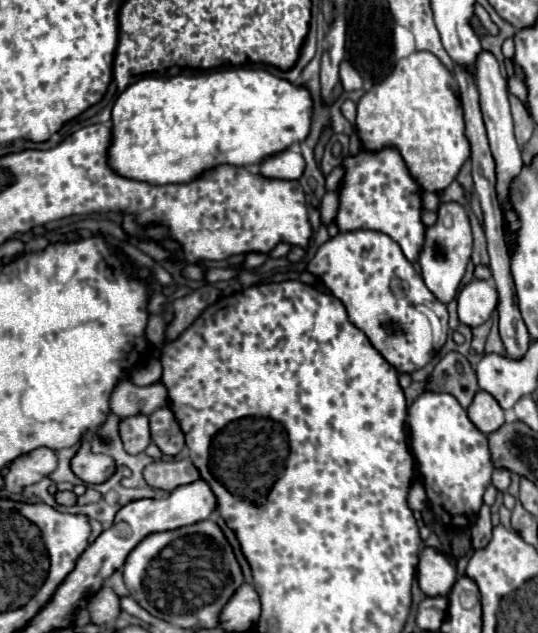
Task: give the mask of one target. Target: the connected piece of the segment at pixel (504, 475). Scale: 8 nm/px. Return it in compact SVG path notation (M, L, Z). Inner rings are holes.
M496 468L492 474L492 484L504 492L510 486L510 472L506 472L506 468Z

